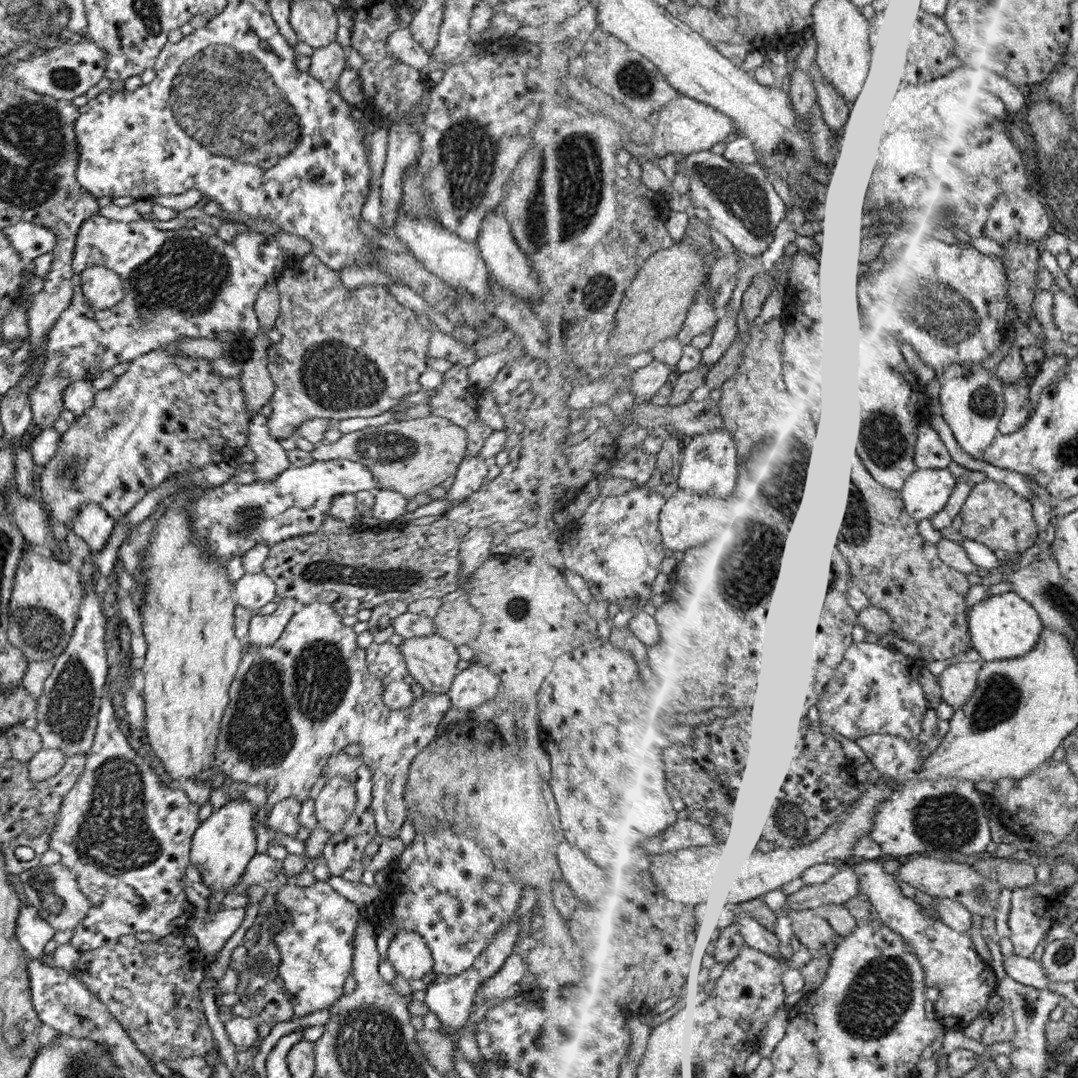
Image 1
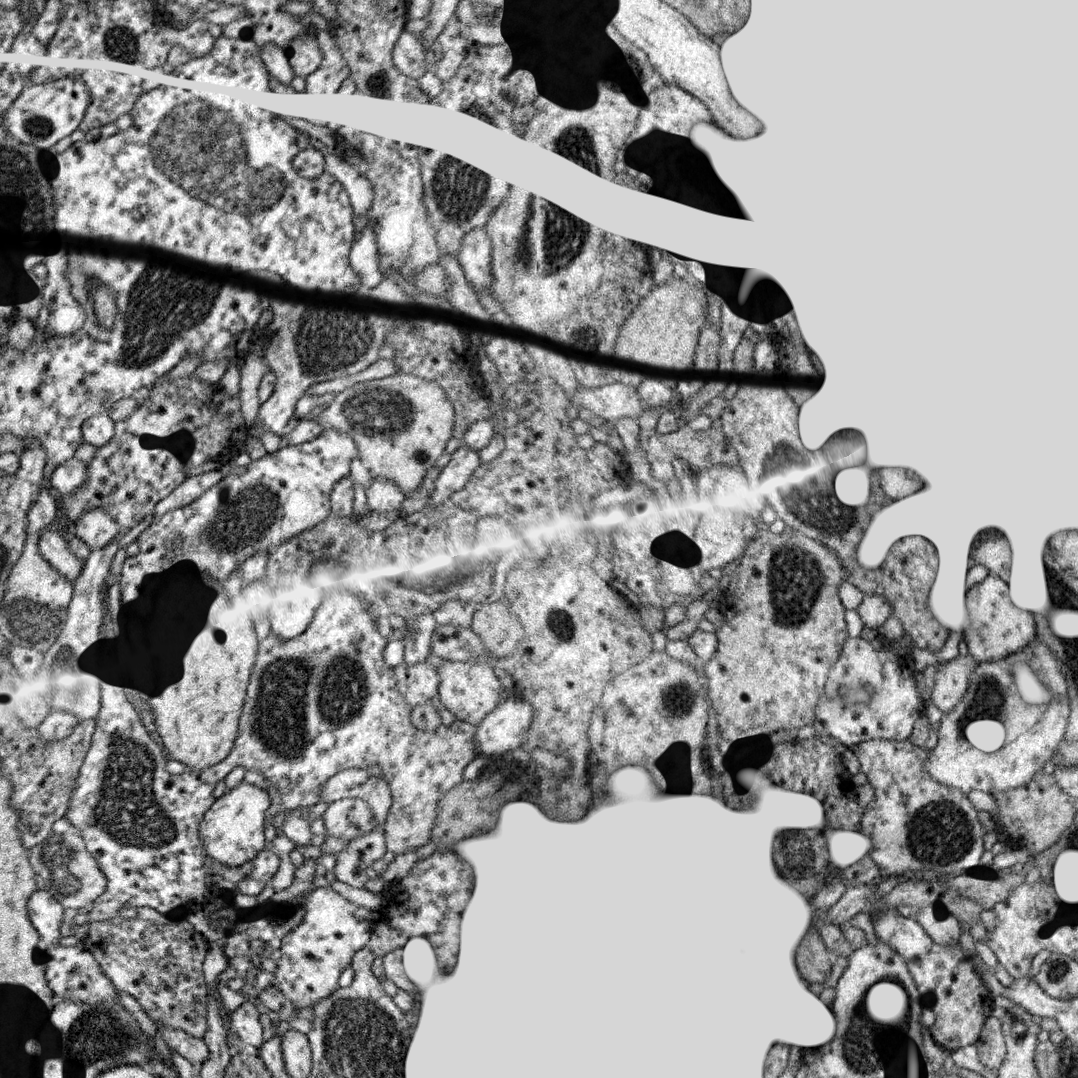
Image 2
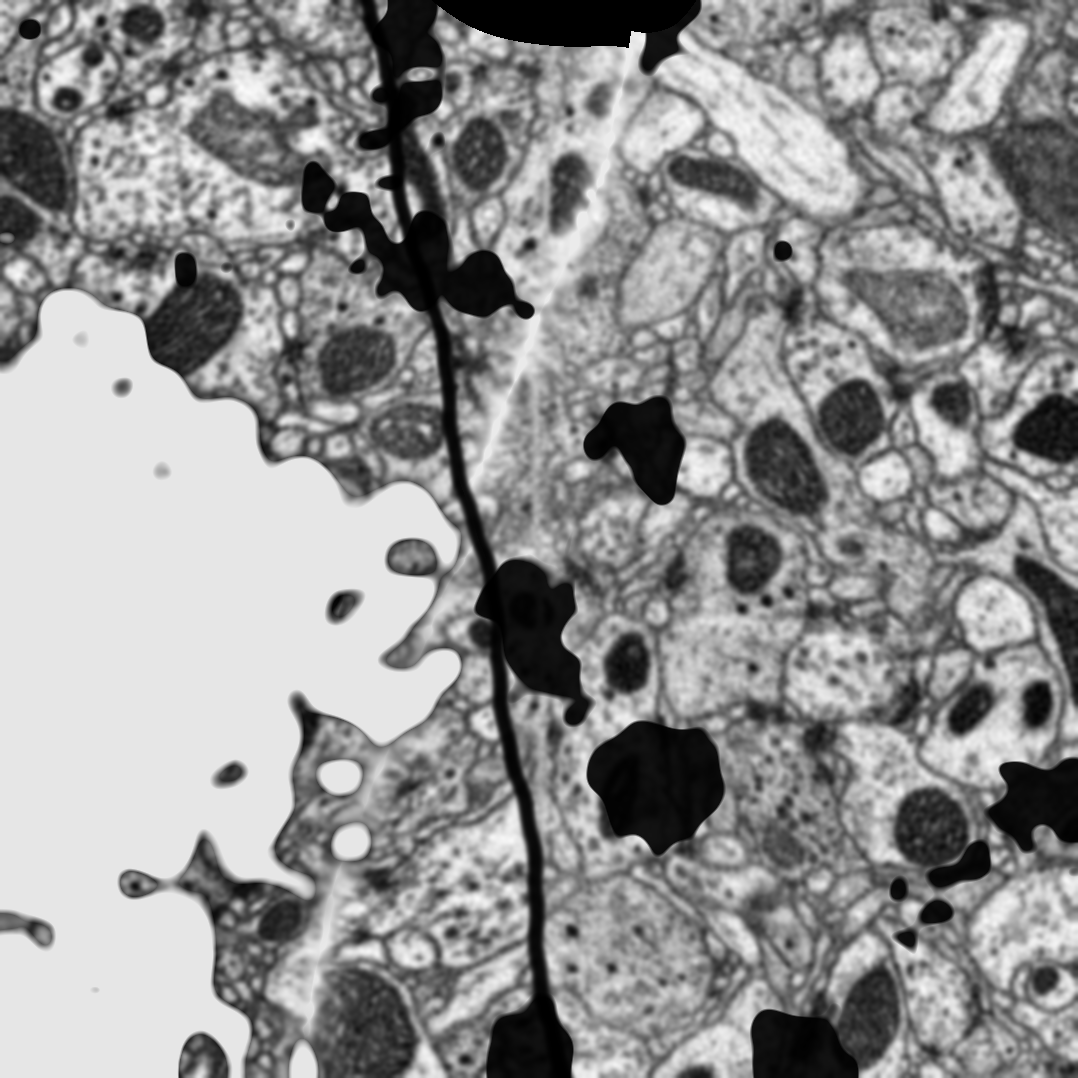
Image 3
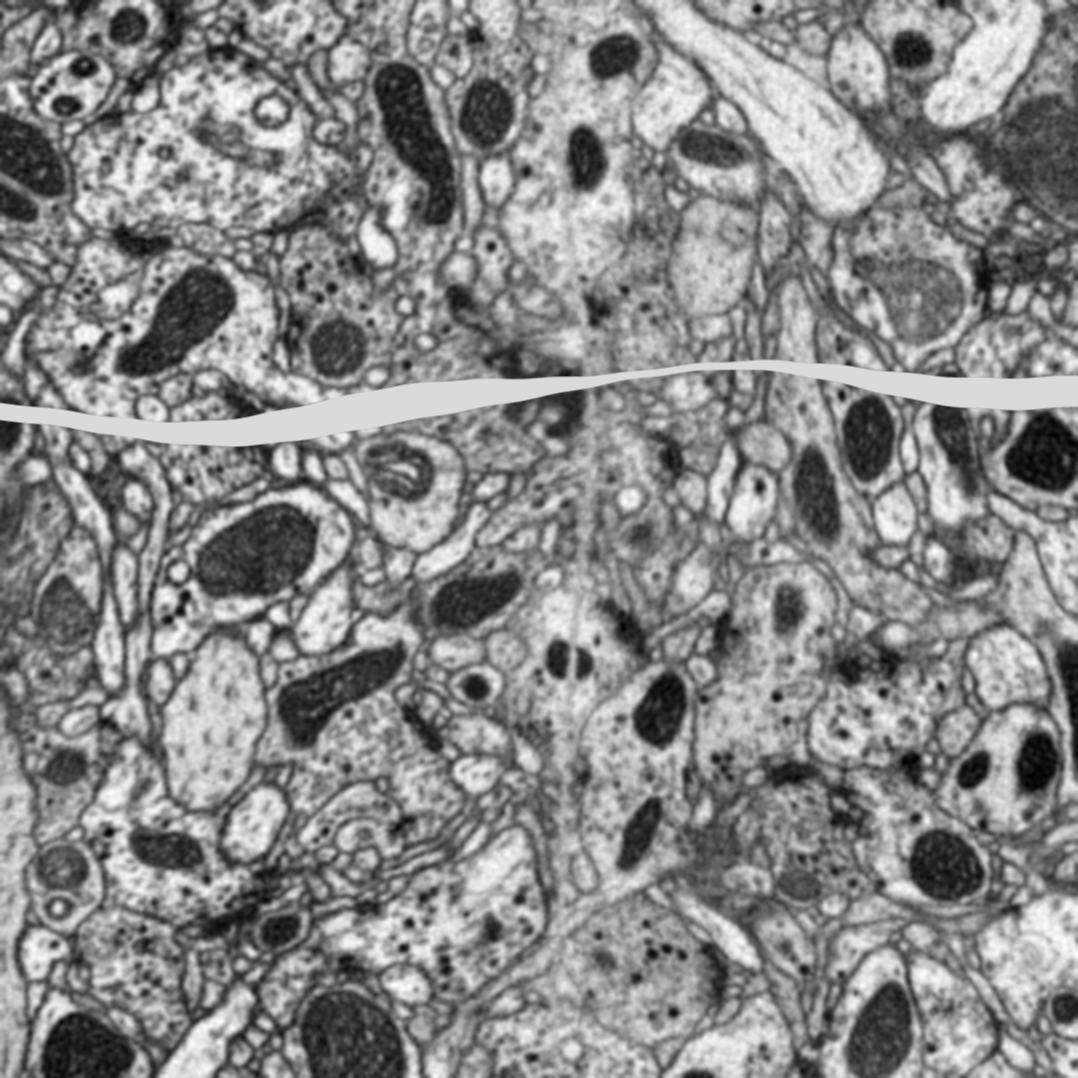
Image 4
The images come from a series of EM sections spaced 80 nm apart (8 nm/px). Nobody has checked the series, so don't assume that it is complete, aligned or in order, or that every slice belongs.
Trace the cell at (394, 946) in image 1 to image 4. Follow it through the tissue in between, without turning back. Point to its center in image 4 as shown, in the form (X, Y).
(405, 985)

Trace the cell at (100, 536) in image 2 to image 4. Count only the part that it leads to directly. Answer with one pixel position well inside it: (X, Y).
(134, 497)

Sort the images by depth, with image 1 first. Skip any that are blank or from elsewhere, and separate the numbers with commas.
1, 2, 3, 4

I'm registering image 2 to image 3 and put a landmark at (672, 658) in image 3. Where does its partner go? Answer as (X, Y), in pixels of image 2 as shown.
(726, 690)

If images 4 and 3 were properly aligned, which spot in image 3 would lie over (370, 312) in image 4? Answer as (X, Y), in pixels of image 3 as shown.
(396, 320)

